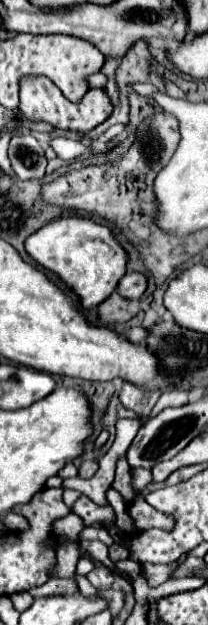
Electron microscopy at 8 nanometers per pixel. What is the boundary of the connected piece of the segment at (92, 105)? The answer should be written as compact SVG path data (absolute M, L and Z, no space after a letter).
M22 77L20 79L20 105L18 105L18 121L48 121L52 127L68 129L76 133L88 133L100 123L104 123L112 115L112 101L104 89L90 89L86 97L76 105L70 103L62 91L48 81L48 77Z

